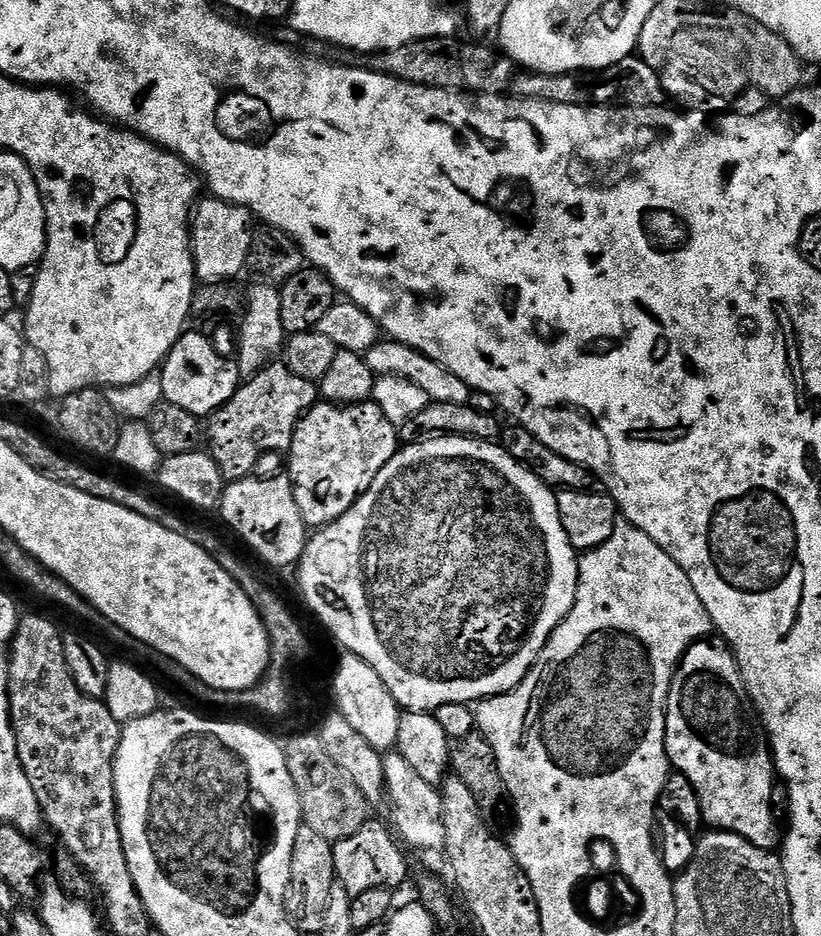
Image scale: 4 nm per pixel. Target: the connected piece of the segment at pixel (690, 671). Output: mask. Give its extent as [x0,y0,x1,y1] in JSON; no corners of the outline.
[662,639,782,850]

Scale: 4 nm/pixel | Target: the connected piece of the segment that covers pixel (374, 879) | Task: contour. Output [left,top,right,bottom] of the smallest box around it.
[331,818,408,898]

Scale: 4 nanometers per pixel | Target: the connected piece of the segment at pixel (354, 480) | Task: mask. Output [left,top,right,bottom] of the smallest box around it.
[287,402,398,530]

